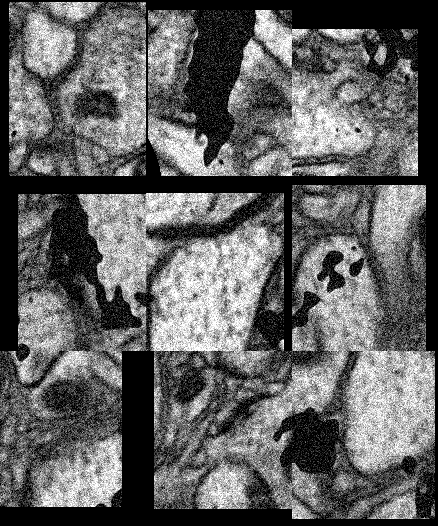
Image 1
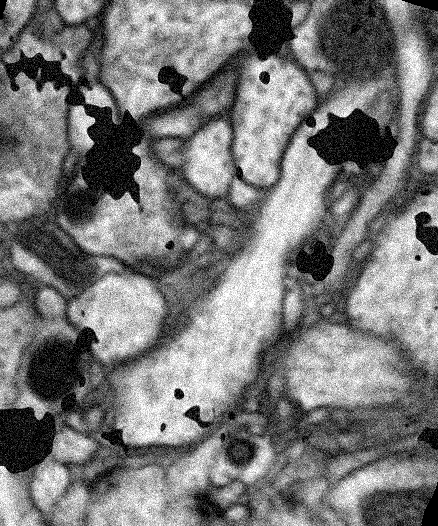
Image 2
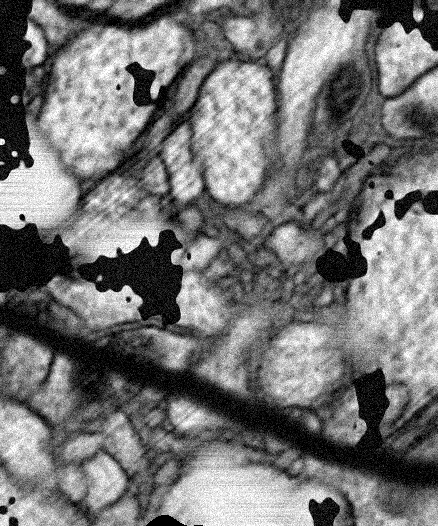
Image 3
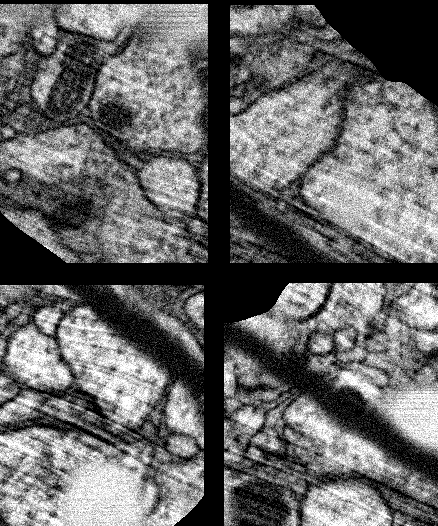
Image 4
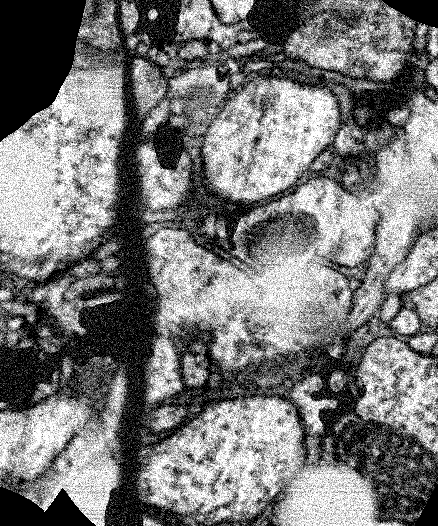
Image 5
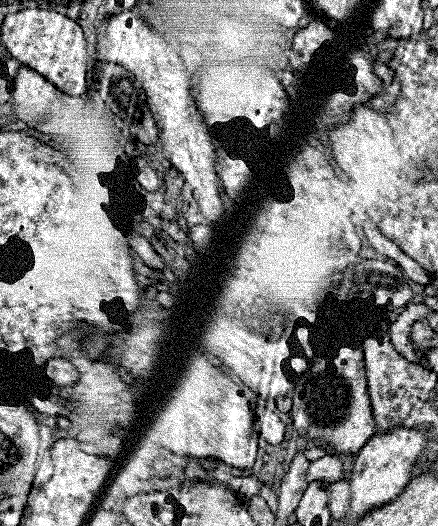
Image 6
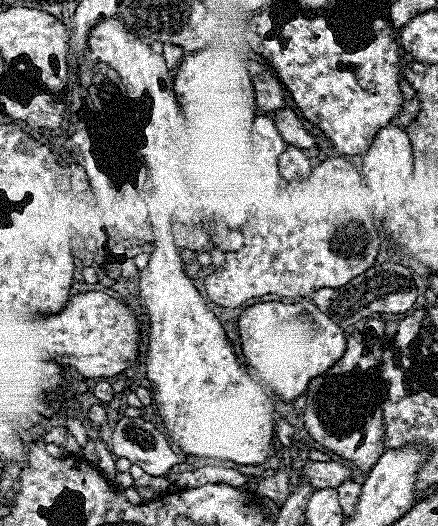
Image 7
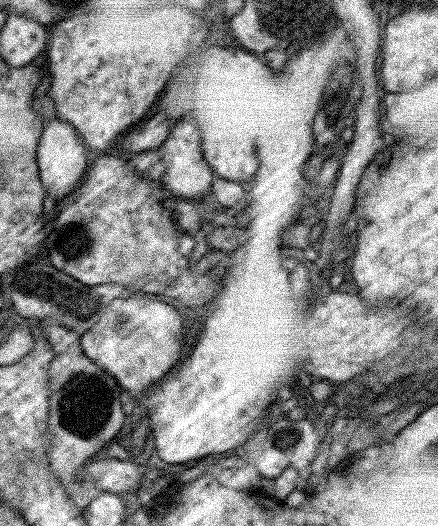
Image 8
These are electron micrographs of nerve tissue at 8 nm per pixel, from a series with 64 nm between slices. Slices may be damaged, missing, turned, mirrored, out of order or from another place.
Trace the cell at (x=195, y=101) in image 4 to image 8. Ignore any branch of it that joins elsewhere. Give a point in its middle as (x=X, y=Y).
(x=113, y=231)

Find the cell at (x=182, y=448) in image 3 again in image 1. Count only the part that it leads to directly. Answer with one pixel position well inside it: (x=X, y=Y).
(x=342, y=485)

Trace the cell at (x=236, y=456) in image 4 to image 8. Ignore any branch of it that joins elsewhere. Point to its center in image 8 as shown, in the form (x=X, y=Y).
(x=82, y=493)

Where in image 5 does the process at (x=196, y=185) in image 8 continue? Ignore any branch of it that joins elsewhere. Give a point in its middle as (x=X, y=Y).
(x=157, y=374)

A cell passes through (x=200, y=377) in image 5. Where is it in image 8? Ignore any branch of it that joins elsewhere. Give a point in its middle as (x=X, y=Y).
(x=149, y=165)

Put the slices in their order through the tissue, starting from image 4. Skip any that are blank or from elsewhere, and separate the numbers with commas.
4, 2, 8, 7, 6, 3, 1, 5

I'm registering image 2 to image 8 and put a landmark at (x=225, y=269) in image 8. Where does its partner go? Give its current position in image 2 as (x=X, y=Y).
(x=223, y=270)

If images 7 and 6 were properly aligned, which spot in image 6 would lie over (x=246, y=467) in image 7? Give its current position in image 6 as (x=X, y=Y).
(x=235, y=466)

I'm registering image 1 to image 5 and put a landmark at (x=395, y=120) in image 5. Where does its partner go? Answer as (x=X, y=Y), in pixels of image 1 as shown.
(x=314, y=500)

